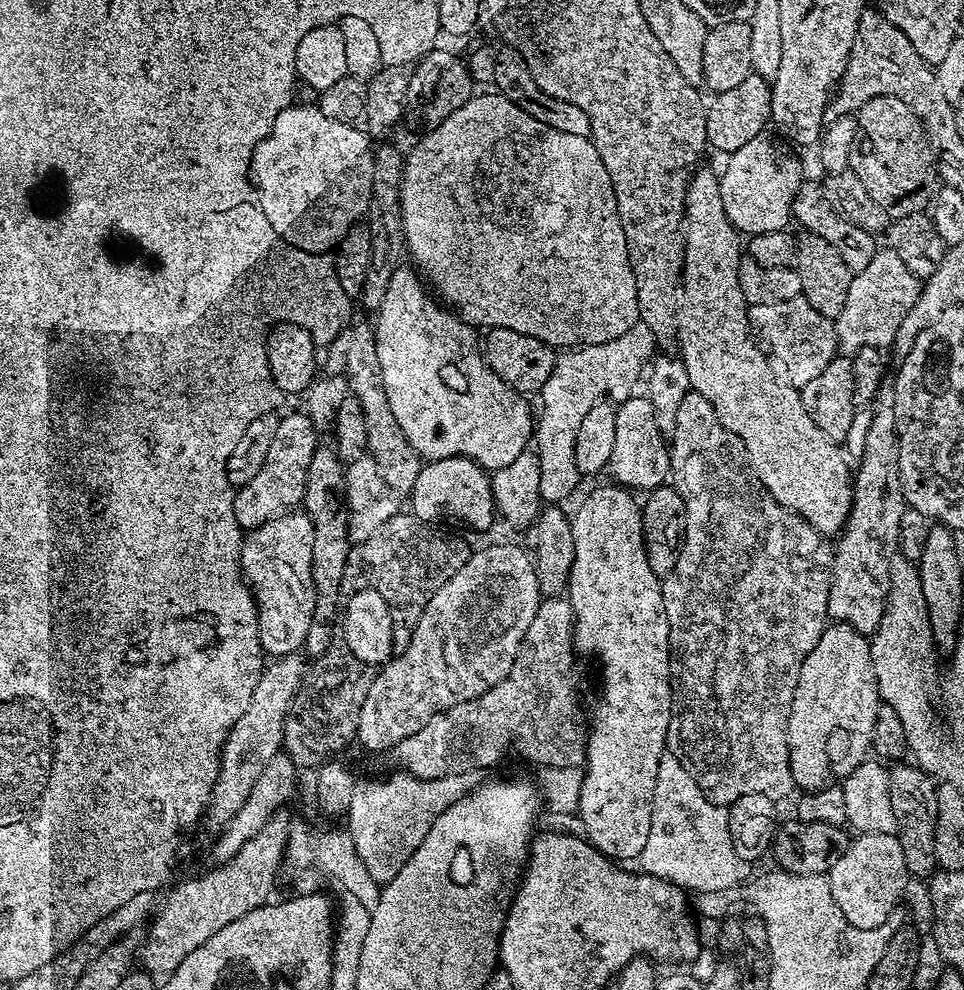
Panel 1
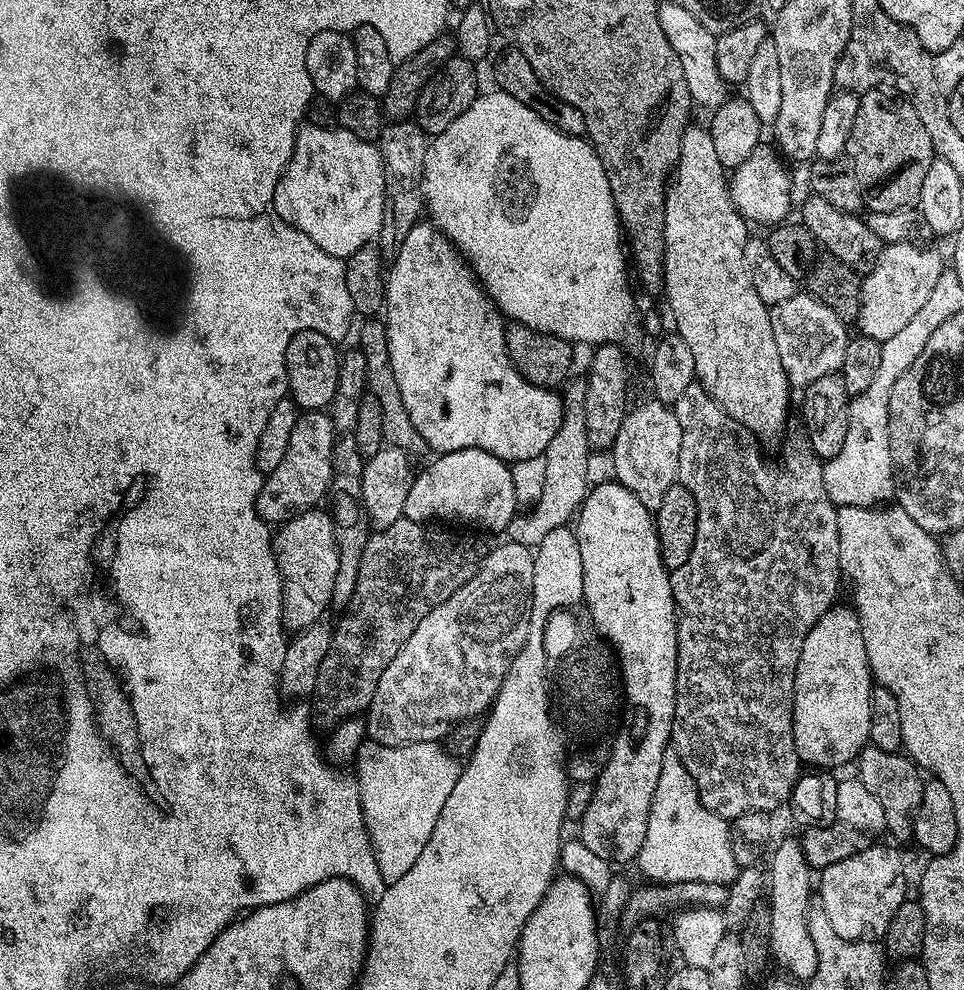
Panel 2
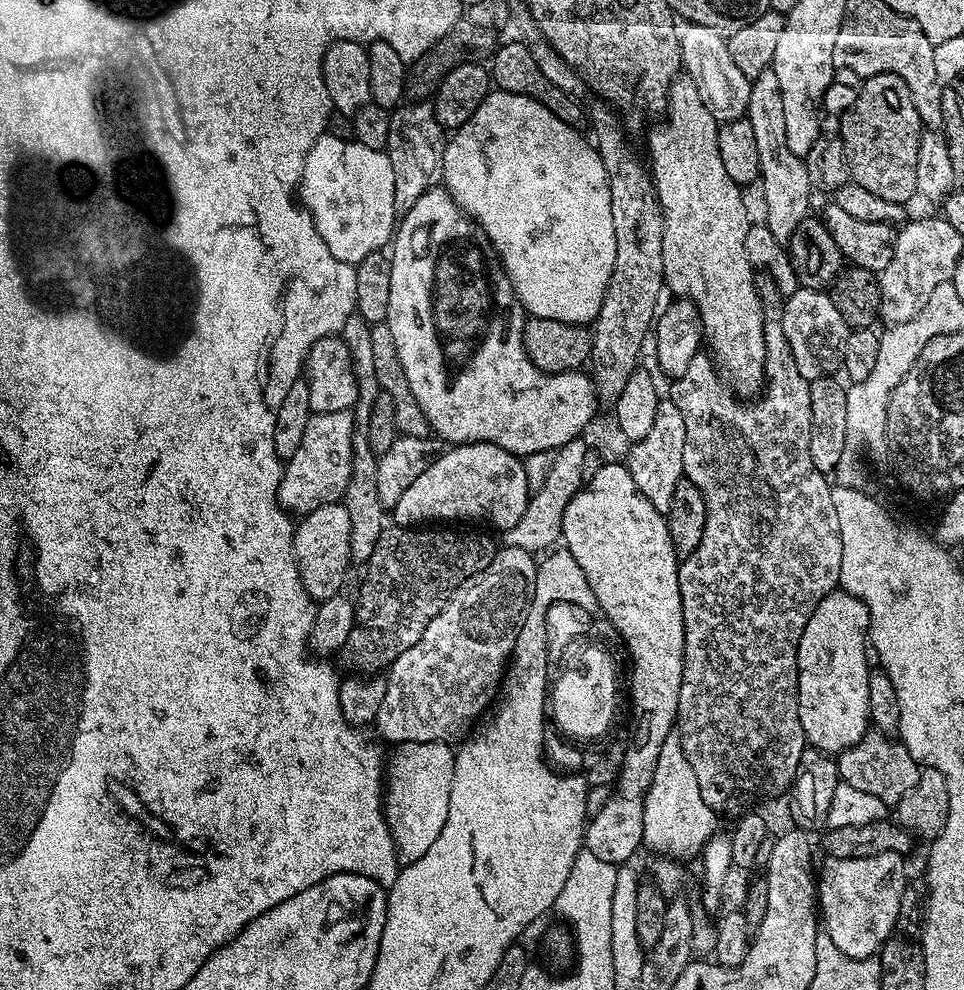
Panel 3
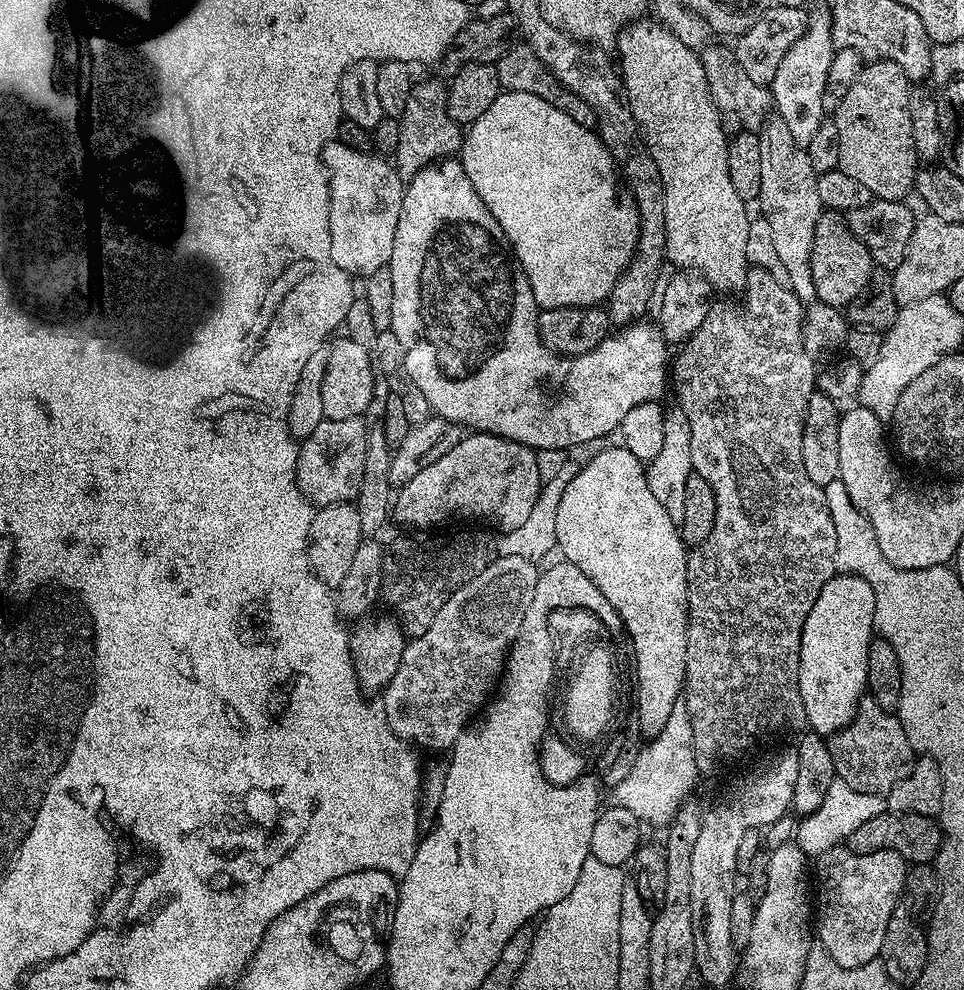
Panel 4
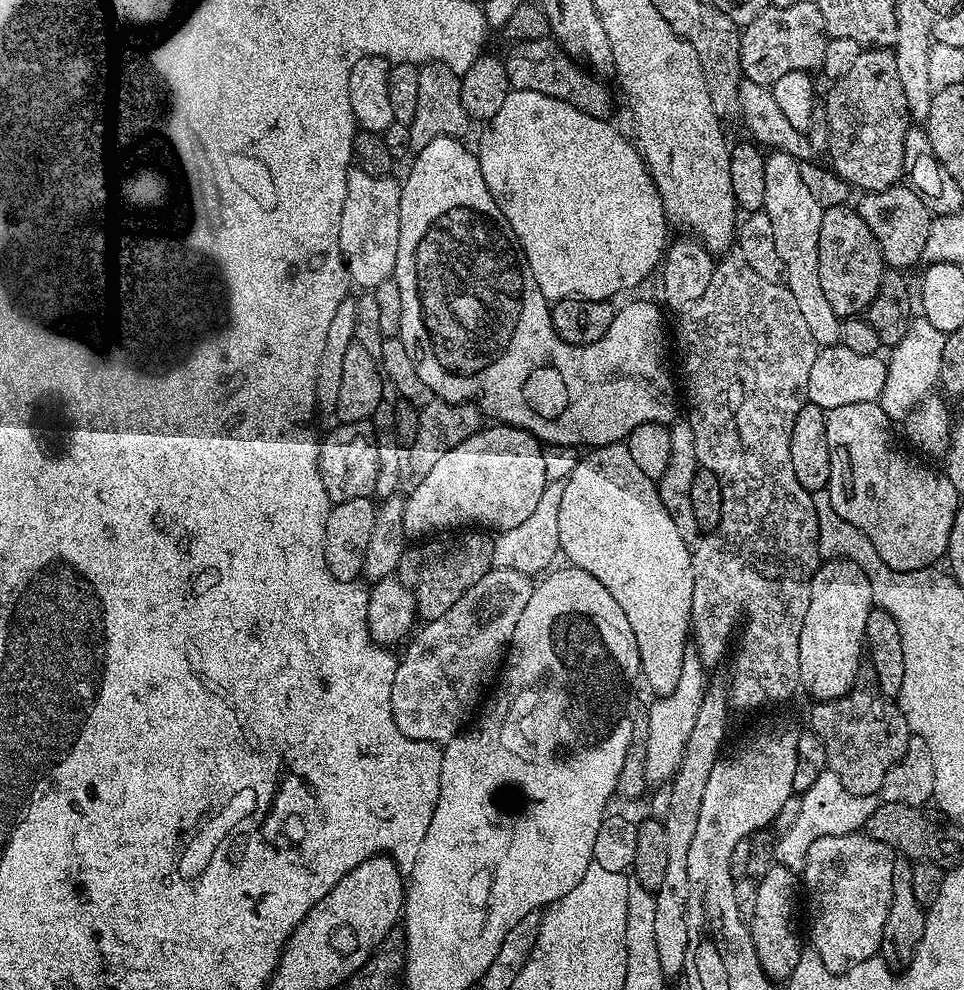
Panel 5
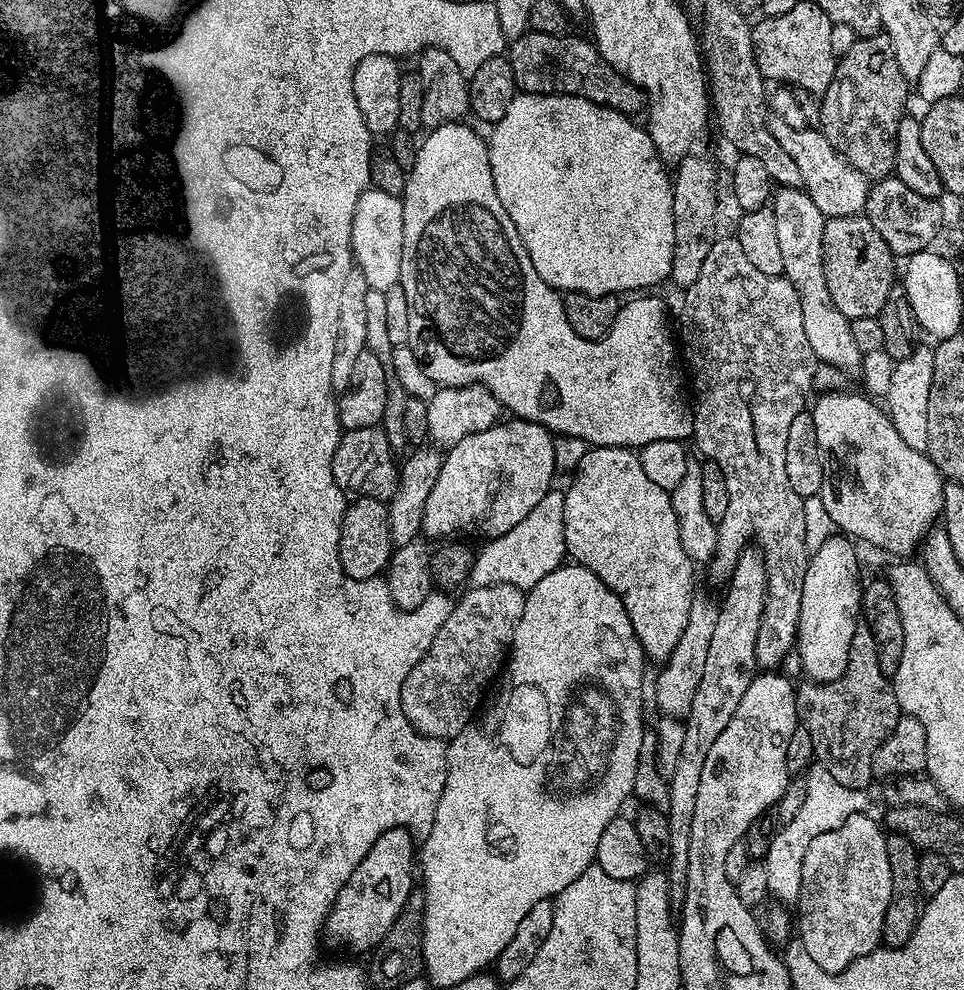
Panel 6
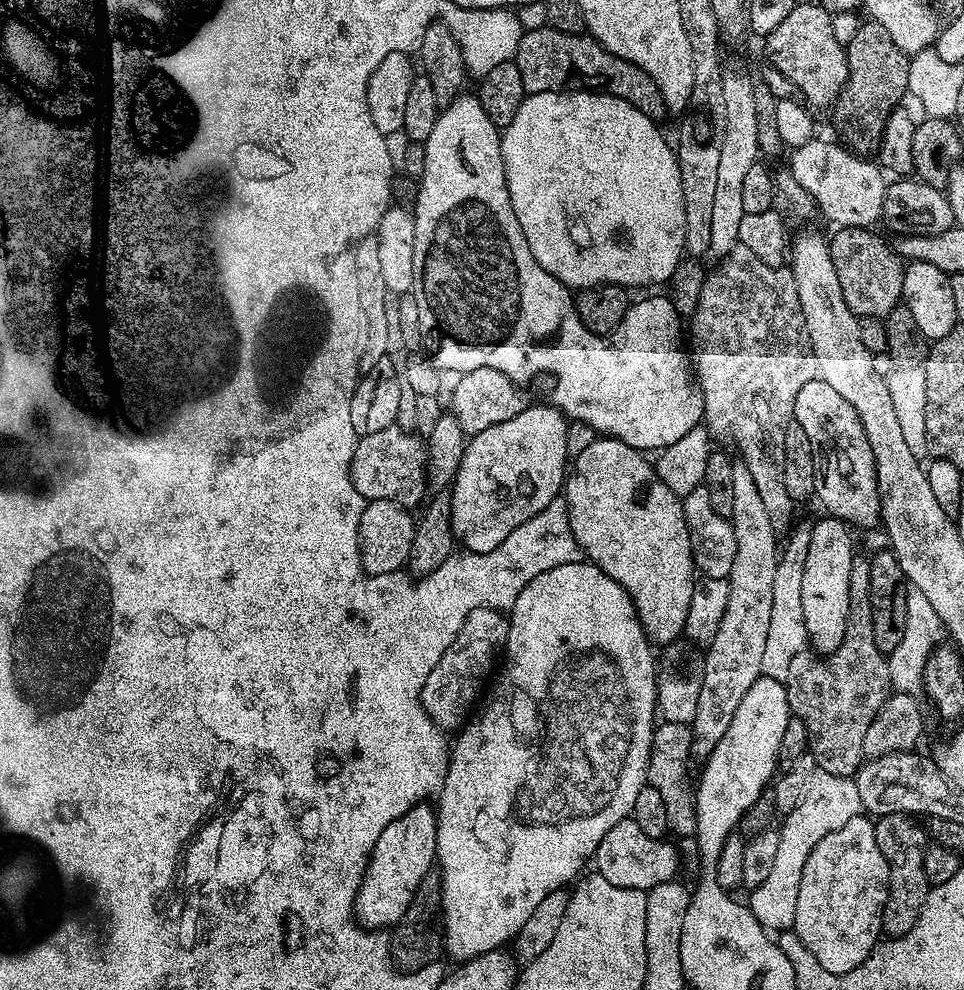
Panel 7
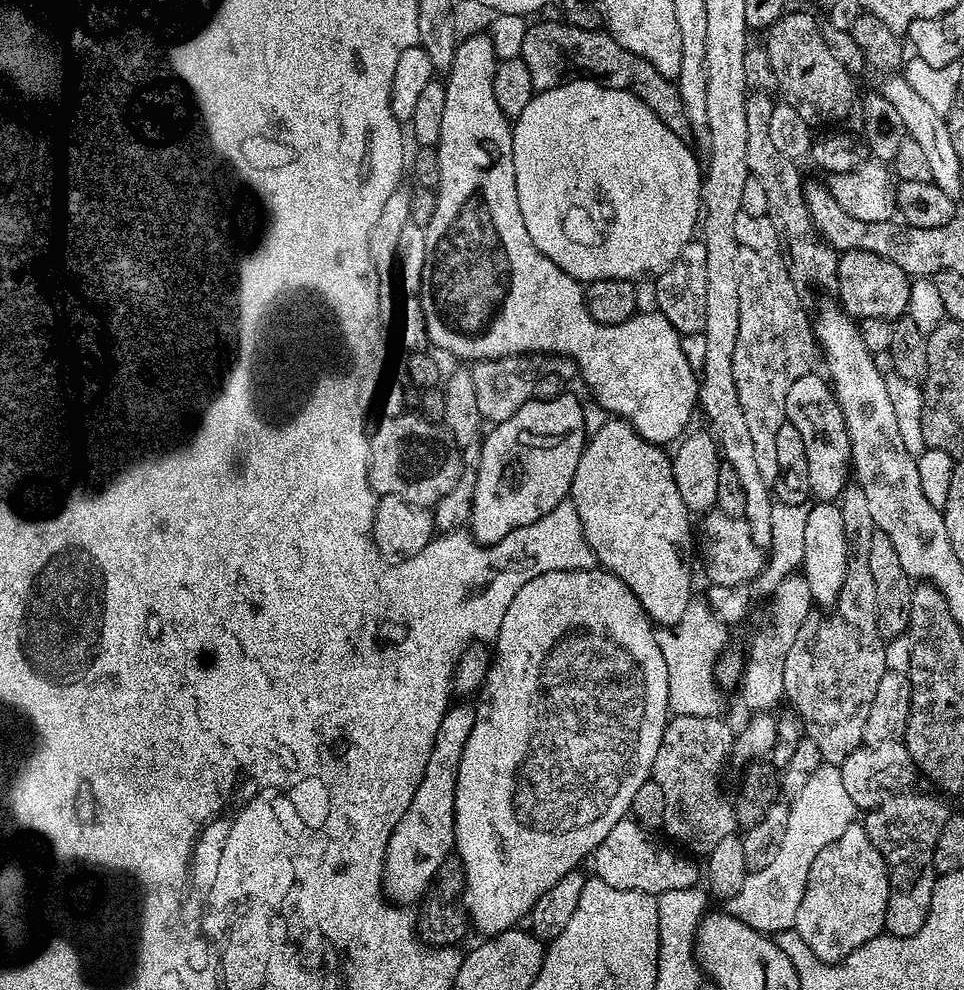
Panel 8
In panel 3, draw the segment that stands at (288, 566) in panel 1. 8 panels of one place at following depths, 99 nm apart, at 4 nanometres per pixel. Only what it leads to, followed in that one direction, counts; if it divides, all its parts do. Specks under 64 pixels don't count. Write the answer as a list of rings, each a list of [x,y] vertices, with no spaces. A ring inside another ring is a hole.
[[[343,503],[318,506],[295,525],[292,533],[292,553],[302,578],[302,586],[312,595],[313,601],[328,600],[341,595],[344,579],[350,569],[350,514]]]

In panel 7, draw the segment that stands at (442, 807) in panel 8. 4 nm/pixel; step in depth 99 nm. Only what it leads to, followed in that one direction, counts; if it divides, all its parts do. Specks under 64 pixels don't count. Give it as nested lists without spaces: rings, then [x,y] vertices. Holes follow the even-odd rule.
[[[428,802],[415,804],[413,808],[404,809],[404,813],[378,837],[374,842],[372,857],[362,878],[362,886],[358,886],[356,895],[355,917],[365,928],[380,930],[383,924],[395,926],[400,923],[402,914],[406,914],[406,906],[410,906],[416,897],[418,885],[427,872],[433,871],[436,859],[436,839],[438,826],[433,805]]]

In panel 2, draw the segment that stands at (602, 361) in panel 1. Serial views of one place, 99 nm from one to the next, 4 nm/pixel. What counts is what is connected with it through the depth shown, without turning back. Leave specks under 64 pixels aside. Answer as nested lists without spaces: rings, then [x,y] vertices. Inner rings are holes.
[[[579,387],[563,393],[564,417],[562,426],[558,426],[558,434],[550,438],[550,446],[546,446],[543,456],[546,458],[546,482],[542,486],[542,498],[531,505],[525,514],[518,514],[508,523],[506,536],[511,543],[521,544],[535,549],[550,534],[550,530],[565,527],[580,510],[585,496],[590,491],[588,484],[588,439],[586,438],[586,422],[584,421],[584,393]]]

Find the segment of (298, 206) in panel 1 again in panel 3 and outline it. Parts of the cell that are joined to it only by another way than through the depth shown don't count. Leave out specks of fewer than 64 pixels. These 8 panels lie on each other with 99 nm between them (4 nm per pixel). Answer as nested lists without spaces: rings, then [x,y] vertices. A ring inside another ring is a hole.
[[[325,134],[310,146],[306,162],[302,166],[302,178],[298,189],[298,200],[310,213],[322,242],[340,264],[358,265],[368,254],[384,252],[391,245],[398,227],[398,213],[394,206],[394,166],[390,166],[387,151],[370,150],[355,138],[343,140],[340,136]]]

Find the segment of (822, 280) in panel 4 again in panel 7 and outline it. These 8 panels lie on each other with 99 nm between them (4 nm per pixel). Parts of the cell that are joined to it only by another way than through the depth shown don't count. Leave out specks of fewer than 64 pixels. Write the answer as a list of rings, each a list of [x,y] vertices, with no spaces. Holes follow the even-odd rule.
[[[836,228],[828,240],[830,258],[834,262],[834,270],[838,273],[838,282],[842,286],[842,298],[846,298],[846,306],[857,316],[879,316],[890,314],[901,303],[903,297],[903,276],[905,261],[901,260],[895,247],[888,244],[872,228]]]

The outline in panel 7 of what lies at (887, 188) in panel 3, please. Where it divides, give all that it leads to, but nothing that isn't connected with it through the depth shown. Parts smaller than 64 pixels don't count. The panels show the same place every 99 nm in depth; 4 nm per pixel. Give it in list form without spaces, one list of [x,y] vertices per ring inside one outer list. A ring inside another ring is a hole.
[[[873,22],[861,23],[858,34],[850,38],[846,45],[848,53],[848,77],[844,83],[844,89],[840,92],[834,107],[831,109],[832,124],[836,127],[836,132],[841,141],[851,151],[857,154],[872,154],[879,149],[880,135],[884,129],[884,119],[888,113],[895,108],[901,107],[902,101],[908,96],[908,62],[910,56],[900,50],[894,44],[893,39],[887,33],[885,27]]]

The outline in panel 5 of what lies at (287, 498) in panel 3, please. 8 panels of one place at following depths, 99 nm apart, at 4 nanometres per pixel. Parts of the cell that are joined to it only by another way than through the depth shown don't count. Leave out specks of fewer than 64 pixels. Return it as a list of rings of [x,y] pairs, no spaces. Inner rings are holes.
[[[371,419],[349,424],[340,422],[335,426],[337,428],[328,437],[320,440],[320,453],[316,459],[329,500],[341,504],[350,498],[372,496],[378,478],[378,442]]]

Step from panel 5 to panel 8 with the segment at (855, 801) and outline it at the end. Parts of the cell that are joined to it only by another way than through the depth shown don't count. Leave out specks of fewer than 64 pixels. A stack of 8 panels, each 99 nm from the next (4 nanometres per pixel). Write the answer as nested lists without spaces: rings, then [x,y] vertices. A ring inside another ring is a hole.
[[[821,762],[802,792],[788,804],[786,834],[782,837],[782,847],[778,849],[774,862],[763,870],[748,873],[746,882],[742,882],[742,890],[738,890],[733,900],[727,901],[728,915],[765,934],[795,929],[798,906],[802,902],[814,858],[818,858],[818,853],[826,850],[826,846],[830,846],[830,842],[840,837],[851,824],[857,823],[856,815],[856,803],[846,791],[839,767]]]

